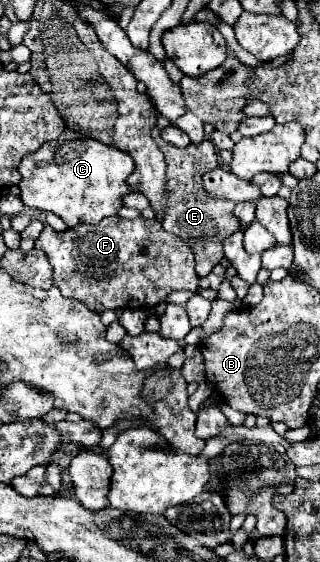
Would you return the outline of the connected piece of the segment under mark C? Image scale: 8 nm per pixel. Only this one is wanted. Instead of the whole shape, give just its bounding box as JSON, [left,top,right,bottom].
[21,130,135,228]

